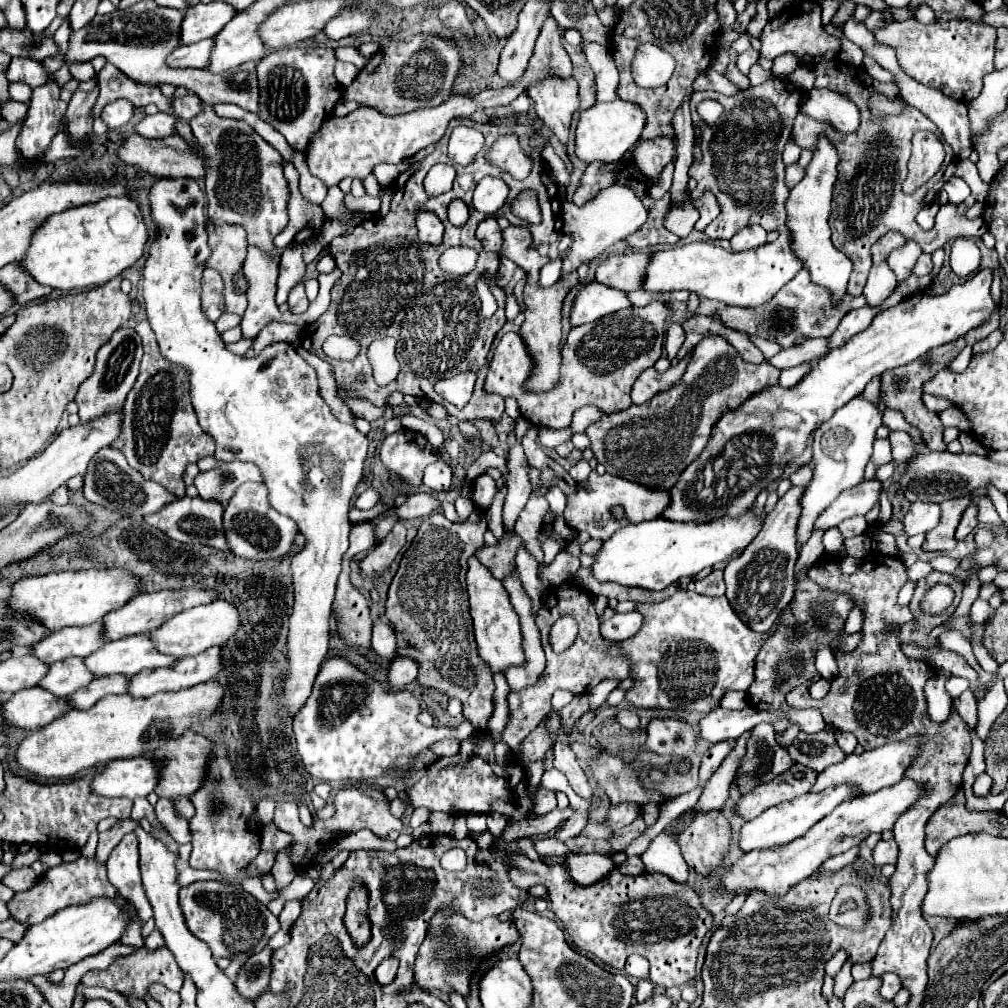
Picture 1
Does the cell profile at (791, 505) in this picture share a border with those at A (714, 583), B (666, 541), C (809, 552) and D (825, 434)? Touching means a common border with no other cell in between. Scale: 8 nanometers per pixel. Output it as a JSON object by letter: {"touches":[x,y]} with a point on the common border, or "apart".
{"A":{"touches":[724,582]},"B":{"touches":[757,534]},"C":{"touches":[798,558]},"D":{"touches":[798,516]}}

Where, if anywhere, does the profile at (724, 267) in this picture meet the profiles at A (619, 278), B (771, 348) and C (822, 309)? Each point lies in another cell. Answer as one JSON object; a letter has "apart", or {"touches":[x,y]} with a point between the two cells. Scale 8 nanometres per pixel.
{"A":{"touches":[646,271]},"B":"apart","C":{"touches":[770,299]}}

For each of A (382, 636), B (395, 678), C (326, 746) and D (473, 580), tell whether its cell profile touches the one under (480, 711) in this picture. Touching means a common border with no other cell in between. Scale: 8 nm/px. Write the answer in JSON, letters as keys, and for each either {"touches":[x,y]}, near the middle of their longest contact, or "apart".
{"A":{"touches":[396,640]},"B":{"touches":[416,660]},"C":{"touches":[471,723]},"D":{"touches":[471,618]}}

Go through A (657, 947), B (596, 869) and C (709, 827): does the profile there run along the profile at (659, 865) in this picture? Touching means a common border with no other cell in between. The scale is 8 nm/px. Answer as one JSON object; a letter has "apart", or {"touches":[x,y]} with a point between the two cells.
{"A":{"touches":[666,876]},"B":"apart","C":{"touches":[679,847]}}

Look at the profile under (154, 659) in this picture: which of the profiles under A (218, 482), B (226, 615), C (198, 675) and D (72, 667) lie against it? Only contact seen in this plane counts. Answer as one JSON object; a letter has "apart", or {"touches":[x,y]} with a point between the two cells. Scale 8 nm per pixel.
{"A":"apart","B":{"touches":[159,650]},"C":{"touches":[153,668]},"D":{"touches":[88,669]}}

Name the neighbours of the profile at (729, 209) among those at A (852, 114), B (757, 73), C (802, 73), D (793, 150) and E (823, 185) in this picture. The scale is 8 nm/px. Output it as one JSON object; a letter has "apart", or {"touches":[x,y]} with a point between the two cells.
{"A":{"touches":[801,102]},"B":{"touches":[764,81]},"C":{"touches":[793,85]},"D":{"touches":[782,151]},"E":{"touches":[785,207]}}

